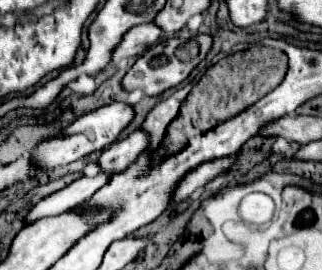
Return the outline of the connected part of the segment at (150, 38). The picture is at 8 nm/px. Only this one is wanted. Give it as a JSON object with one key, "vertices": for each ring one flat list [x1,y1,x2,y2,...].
{"vertices":[[153,22,133,26,133,30,129,30,125,34,123,42,117,46,117,50,113,54,113,62,117,64,121,58,141,56,149,46,155,46,157,42,161,42,161,38,163,38,163,30,157,28,157,24,153,24]]}

